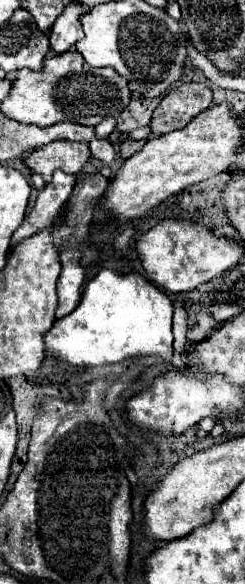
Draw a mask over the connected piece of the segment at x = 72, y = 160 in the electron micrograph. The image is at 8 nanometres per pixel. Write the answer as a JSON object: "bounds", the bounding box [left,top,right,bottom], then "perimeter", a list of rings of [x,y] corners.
{"bounds":[25,140,91,180],"perimeter":[[[57,140],[43,148],[33,150],[25,164],[29,166],[29,170],[39,172],[45,180],[49,180],[55,170],[63,170],[67,174],[79,174],[89,158],[91,154],[87,142]]]}

